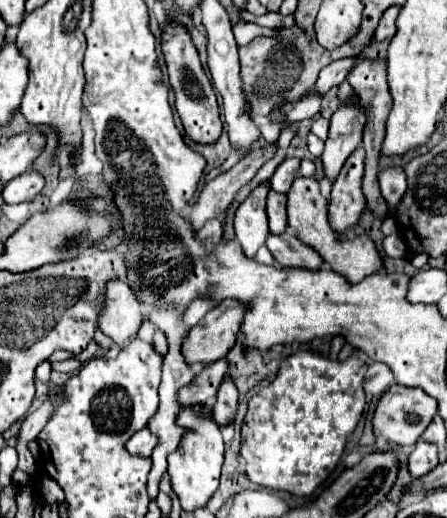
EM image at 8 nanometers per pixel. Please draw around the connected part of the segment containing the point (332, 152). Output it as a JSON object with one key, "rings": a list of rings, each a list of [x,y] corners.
{"rings":[[[345,103],[333,113],[329,137],[325,139],[325,149],[321,155],[327,179],[335,181],[347,157],[361,145],[363,123],[365,119],[359,115],[359,105]]]}

